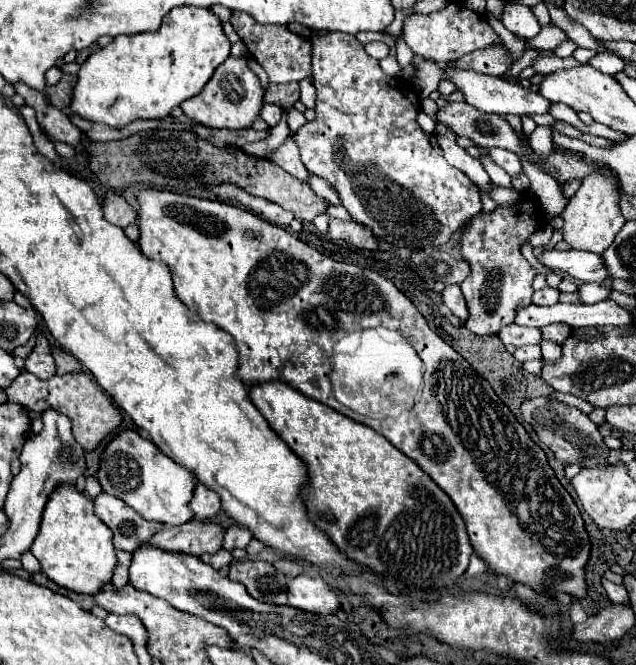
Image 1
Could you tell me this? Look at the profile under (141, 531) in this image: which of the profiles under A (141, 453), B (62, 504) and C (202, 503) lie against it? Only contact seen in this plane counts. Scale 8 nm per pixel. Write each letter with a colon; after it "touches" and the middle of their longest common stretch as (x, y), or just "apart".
A: touches (132, 508)
B: touches (105, 524)
C: apart

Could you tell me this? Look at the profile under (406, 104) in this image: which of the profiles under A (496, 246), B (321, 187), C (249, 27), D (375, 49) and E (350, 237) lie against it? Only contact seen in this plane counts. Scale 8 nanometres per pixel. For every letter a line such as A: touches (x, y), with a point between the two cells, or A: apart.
A: touches (471, 219)
B: touches (329, 184)
C: touches (311, 57)
D: touches (369, 54)
E: touches (364, 225)

